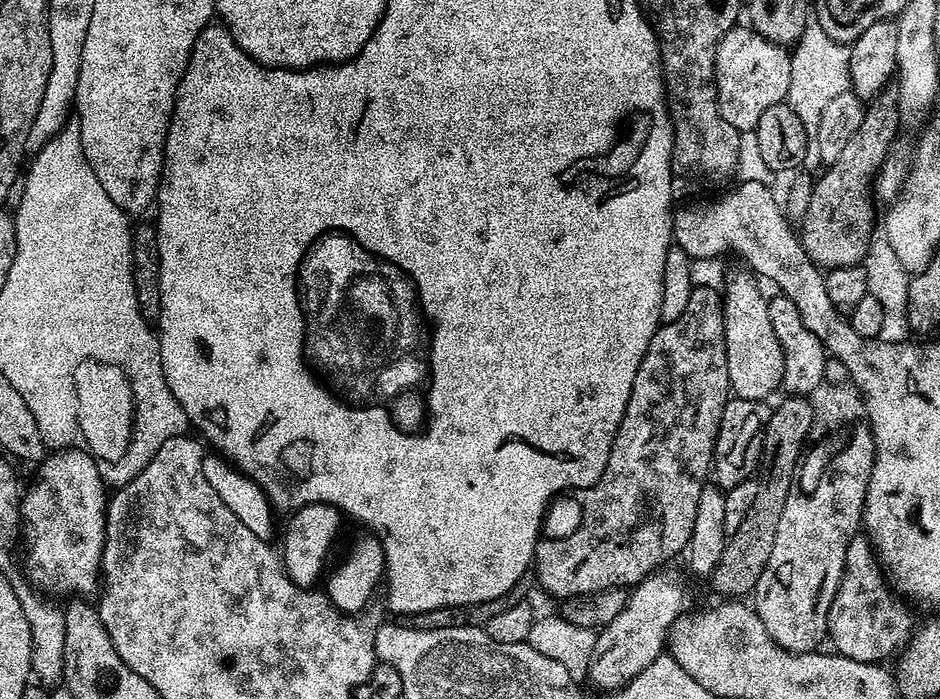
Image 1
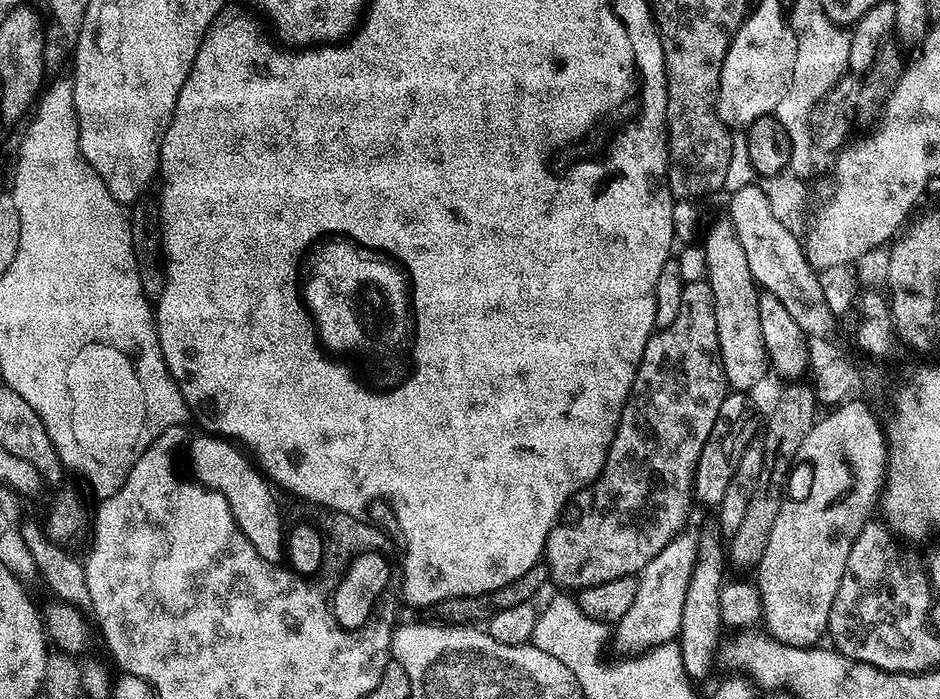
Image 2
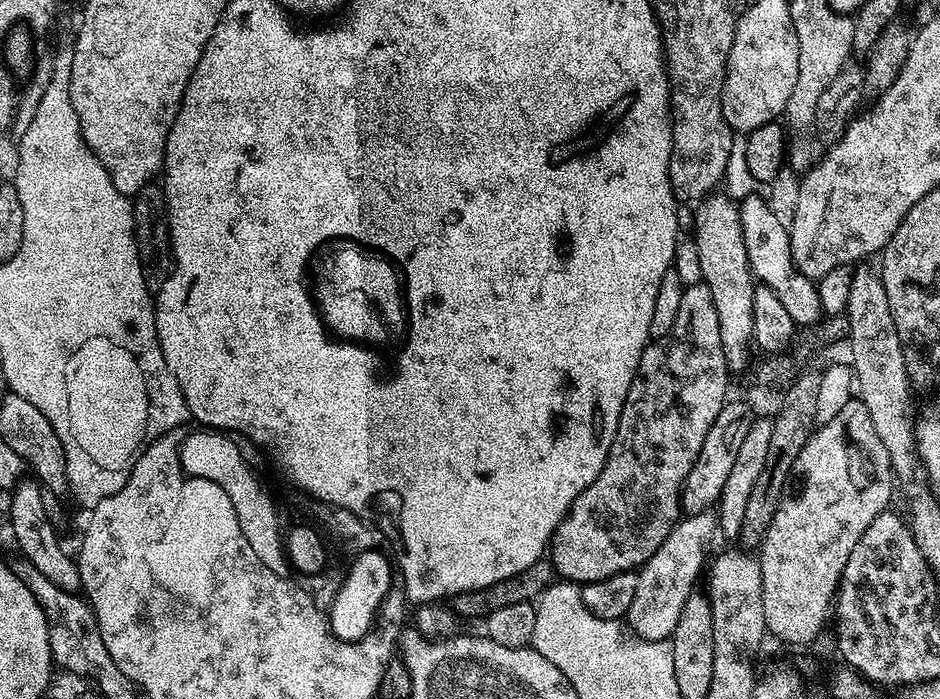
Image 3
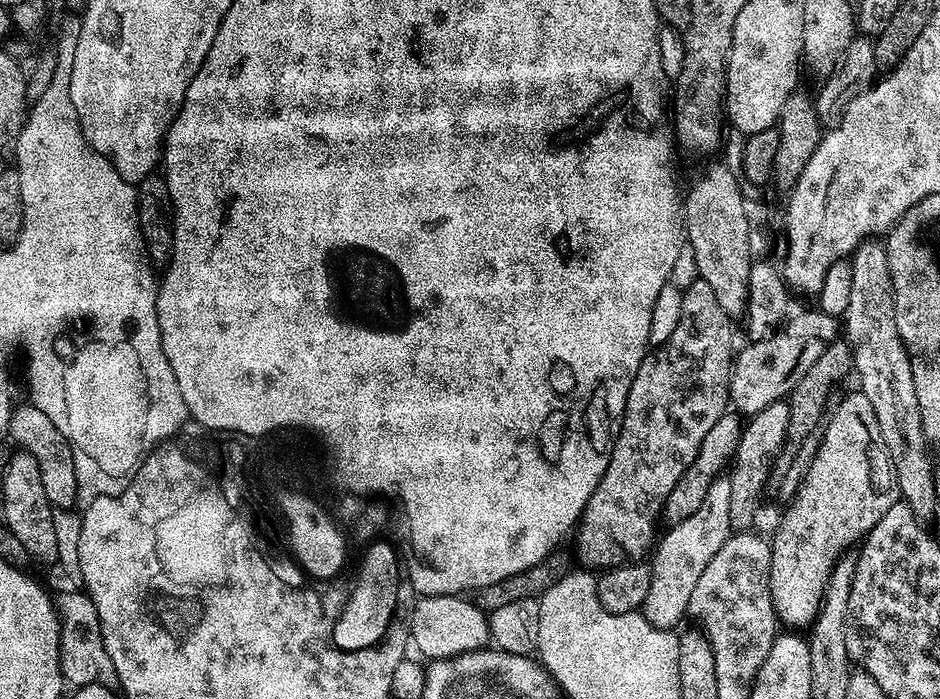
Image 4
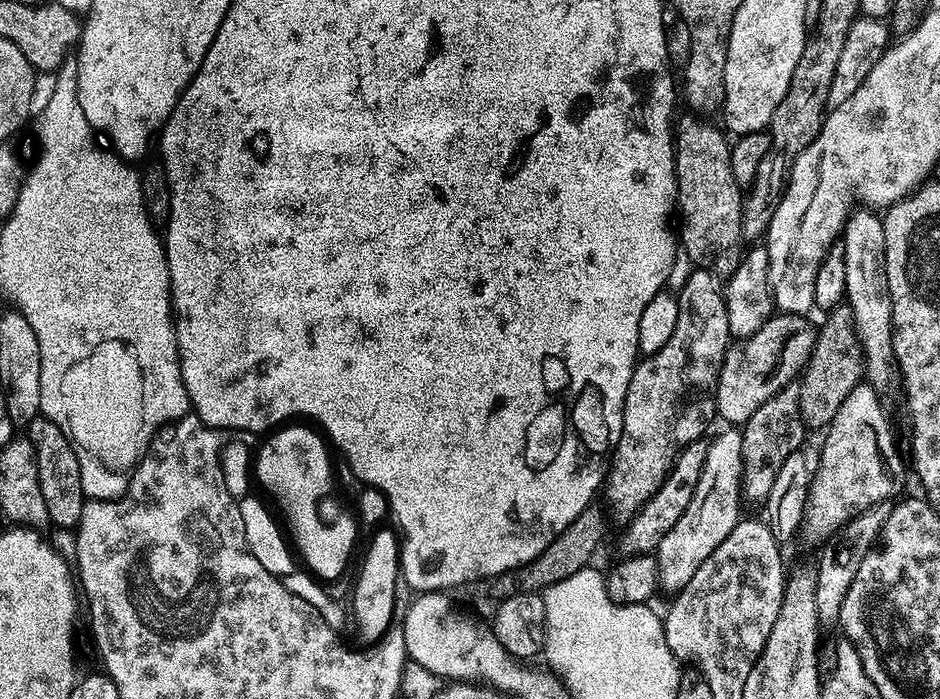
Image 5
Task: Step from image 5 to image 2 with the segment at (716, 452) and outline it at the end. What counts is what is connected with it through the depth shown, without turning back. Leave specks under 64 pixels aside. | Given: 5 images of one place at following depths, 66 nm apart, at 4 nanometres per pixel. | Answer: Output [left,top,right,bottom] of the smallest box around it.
[614,534,696,658]

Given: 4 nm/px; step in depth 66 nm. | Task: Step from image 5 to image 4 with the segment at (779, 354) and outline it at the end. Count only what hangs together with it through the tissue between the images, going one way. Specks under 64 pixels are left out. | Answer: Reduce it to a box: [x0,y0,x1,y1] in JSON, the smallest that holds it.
[728,308,841,418]

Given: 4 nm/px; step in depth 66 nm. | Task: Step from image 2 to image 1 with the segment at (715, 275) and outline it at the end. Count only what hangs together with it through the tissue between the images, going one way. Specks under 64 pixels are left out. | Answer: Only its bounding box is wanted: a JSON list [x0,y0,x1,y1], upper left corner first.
[722,271,784,401]

